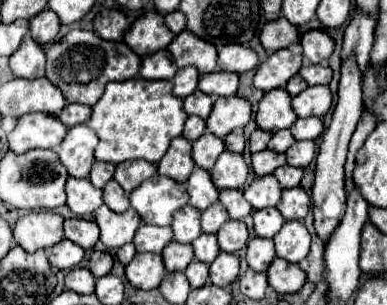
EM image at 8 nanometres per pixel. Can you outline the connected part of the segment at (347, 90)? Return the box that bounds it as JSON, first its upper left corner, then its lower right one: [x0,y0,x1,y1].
[313,59,363,243]

